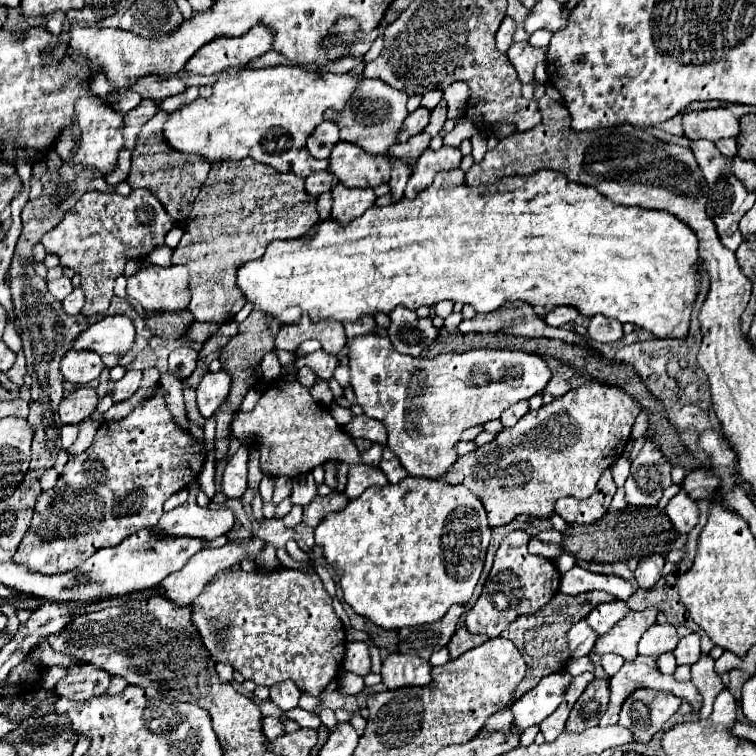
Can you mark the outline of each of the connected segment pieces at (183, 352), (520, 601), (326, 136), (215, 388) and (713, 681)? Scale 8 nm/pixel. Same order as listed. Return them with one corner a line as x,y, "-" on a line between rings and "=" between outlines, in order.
189,346
177,348
169,356
169,372
175,374
179,380
189,378
197,366
197,352
=
523,530
511,532
499,546
491,574
483,586
483,594
477,604
467,612
465,628
471,634
499,636
507,624
523,614
535,614
559,592
561,574
555,564
543,556
531,556
527,552
527,534
=
325,120
321,126
315,128
315,132
307,138
307,152
313,158
329,158
335,142
339,142
339,128
335,122
=
207,372
197,388
197,408
203,418
209,418
229,396
231,376
227,372
=
701,656
697,664
691,666
691,682
697,686
699,694
703,694
703,708
699,712
699,718
707,720
713,710
713,700
721,690
727,688
721,676
715,672
715,660
711,656

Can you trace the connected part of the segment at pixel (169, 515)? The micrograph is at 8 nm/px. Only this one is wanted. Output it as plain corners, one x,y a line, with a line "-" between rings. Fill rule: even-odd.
197,481
188,486
187,491
189,494
187,502
171,512
165,512
159,518
159,522
151,528
153,534
167,536
167,538
187,536
187,538
211,540
211,538
227,534
233,528
235,518
231,510
199,508
196,497
200,487

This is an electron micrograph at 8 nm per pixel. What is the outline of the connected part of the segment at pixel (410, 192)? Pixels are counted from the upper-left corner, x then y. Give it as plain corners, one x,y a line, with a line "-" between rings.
443,146
441,150
425,150
419,160
417,160
417,166
407,182
407,188
405,188
405,198
415,198
421,190
425,190
431,182
433,182
433,176
437,172
445,172
445,170
453,170
453,168
459,168
459,162
461,162
461,152
459,148
449,148
449,146

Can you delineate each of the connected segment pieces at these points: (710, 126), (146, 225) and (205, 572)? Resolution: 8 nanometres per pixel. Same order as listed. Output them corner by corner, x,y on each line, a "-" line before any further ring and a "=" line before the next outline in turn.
727,108
683,112
683,132
691,140
721,140
739,134
739,120
=
133,190
125,198
121,194
89,191
77,201
59,226
43,236
41,244
47,253
61,258
61,266
71,268
81,276
81,284
85,284
85,306
81,314
91,316
107,312
113,298
115,278
123,276
125,264
135,258
145,258
155,248
163,246
171,228
171,216
149,190
=
253,538
247,546
235,546
235,544
227,544
223,548
215,548
215,550
201,550
199,554
195,554
187,566
183,566
179,572
167,576
167,580
163,584
159,584
159,588
163,590
163,596
167,600
171,600
175,606
191,606
191,602
201,594
203,586
207,582
211,582
211,578
217,576
217,572
225,572
229,570
235,562
241,562
243,558
257,558
257,554
263,550
265,542
261,538

